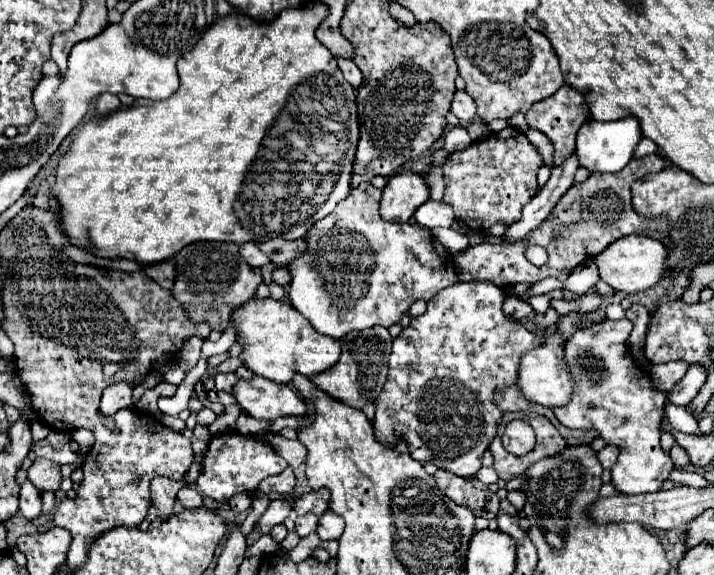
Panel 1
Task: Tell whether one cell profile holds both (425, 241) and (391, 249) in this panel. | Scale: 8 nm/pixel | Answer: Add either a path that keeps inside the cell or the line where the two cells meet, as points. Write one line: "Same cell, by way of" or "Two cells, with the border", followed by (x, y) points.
Same cell, by way of (407, 238)

